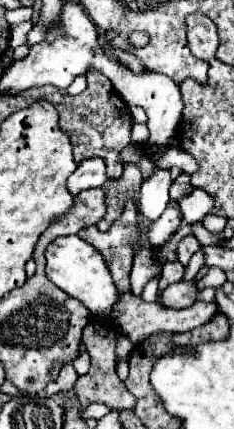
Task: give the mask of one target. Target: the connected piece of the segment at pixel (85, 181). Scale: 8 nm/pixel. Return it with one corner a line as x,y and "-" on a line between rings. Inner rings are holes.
95,157
95,159
85,159
77,167
77,171
69,179
69,187
71,187
71,193
77,195
83,189
101,187
105,181
107,181
107,165
101,157

